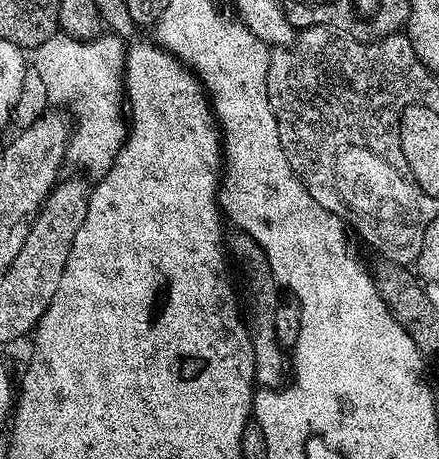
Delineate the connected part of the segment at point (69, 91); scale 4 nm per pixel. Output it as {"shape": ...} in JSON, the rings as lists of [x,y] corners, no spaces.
{"shape":[[[59,30],[37,49],[35,56],[38,57],[32,60],[40,78],[44,78],[44,90],[48,90],[51,105],[65,106],[72,117],[65,159],[79,164],[90,178],[103,176],[109,170],[126,140],[128,120],[124,115],[124,73],[127,55],[128,48],[122,45],[118,36],[103,34],[87,42],[74,40],[67,32]]]}

